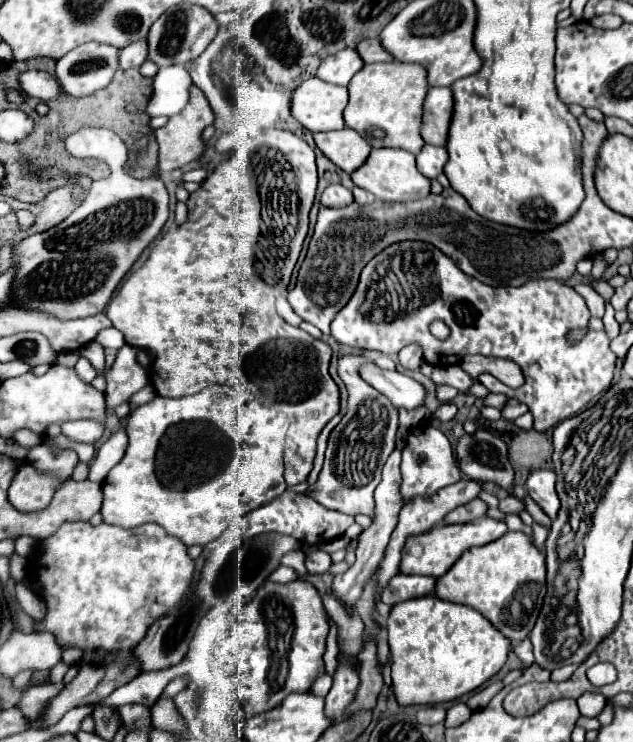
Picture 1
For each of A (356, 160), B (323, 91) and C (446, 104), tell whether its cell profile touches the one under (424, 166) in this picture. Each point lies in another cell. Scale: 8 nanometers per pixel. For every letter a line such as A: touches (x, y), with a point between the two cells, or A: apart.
A: apart
B: apart
C: touches (435, 145)

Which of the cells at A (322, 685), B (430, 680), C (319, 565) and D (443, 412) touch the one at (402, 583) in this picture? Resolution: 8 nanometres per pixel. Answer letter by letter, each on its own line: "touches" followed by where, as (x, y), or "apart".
A: apart
B: touches (411, 598)
C: apart
D: apart

